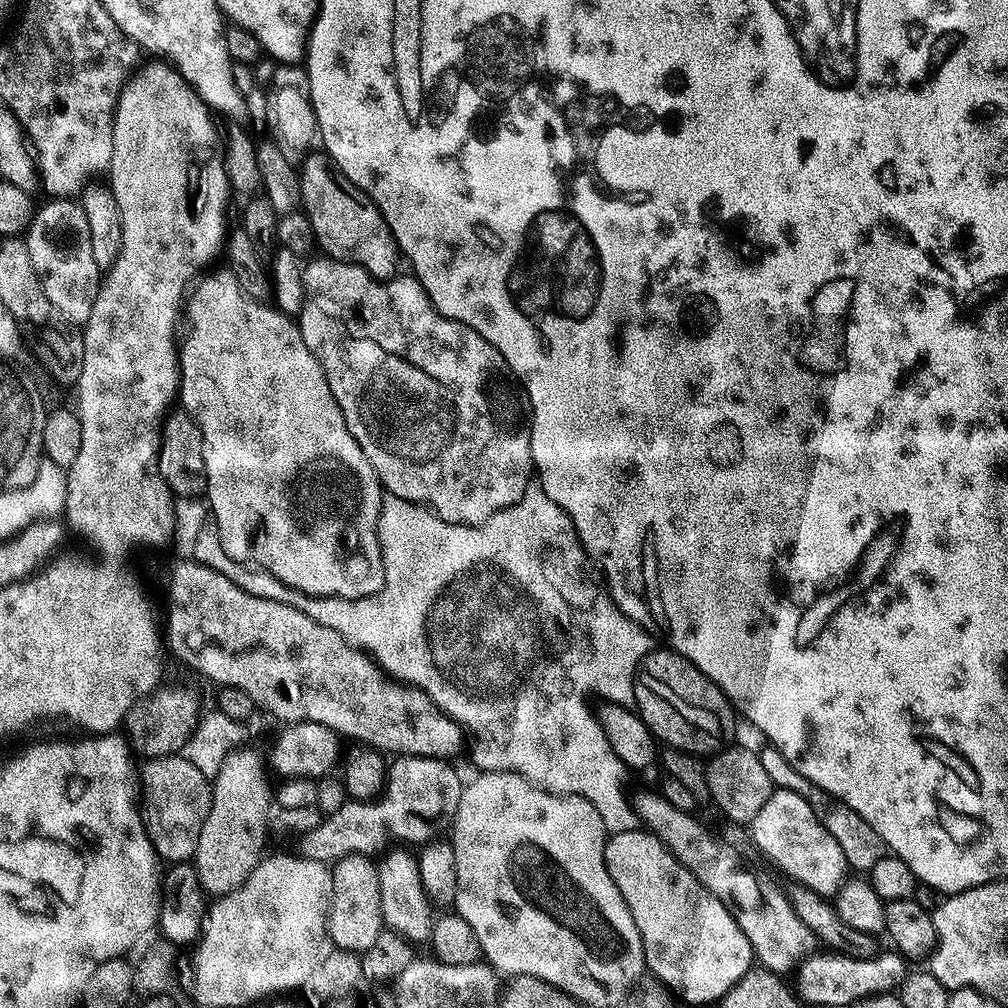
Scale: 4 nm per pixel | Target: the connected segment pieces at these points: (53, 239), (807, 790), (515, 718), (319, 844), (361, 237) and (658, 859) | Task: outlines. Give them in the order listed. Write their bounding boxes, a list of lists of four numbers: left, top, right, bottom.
[[26,198,102,326],[758,746,886,874],[190,486,654,791],[299,756,462,865],[298,151,402,280],[604,830,754,1005]]

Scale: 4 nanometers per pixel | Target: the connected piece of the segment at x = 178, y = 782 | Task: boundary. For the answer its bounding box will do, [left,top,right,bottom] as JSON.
[138,754,212,862]

